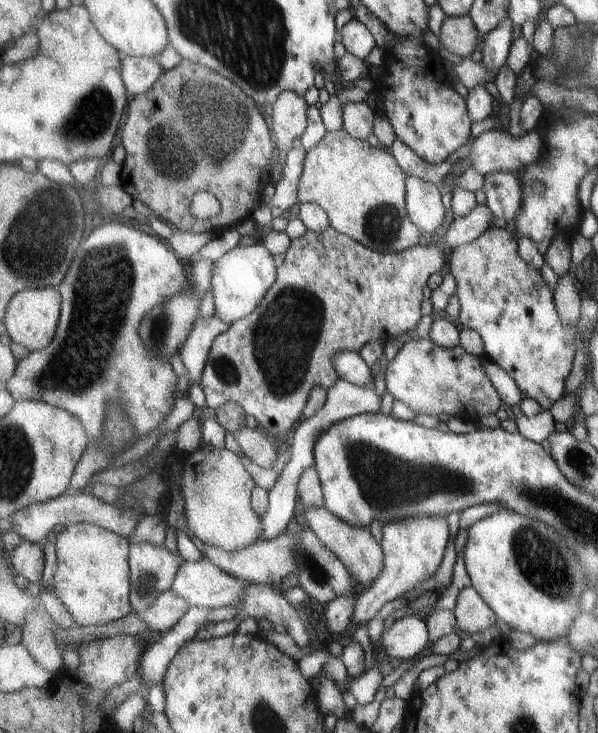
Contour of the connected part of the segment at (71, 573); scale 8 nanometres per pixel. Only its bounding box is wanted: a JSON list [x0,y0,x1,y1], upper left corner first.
[54,523,132,626]

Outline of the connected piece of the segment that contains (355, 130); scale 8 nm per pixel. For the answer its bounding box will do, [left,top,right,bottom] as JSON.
[342,102,377,140]

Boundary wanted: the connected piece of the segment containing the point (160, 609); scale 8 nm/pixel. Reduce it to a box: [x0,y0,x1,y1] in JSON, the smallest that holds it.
[139,588,190,634]

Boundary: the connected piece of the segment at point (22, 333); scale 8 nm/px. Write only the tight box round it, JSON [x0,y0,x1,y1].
[5,288,62,351]

